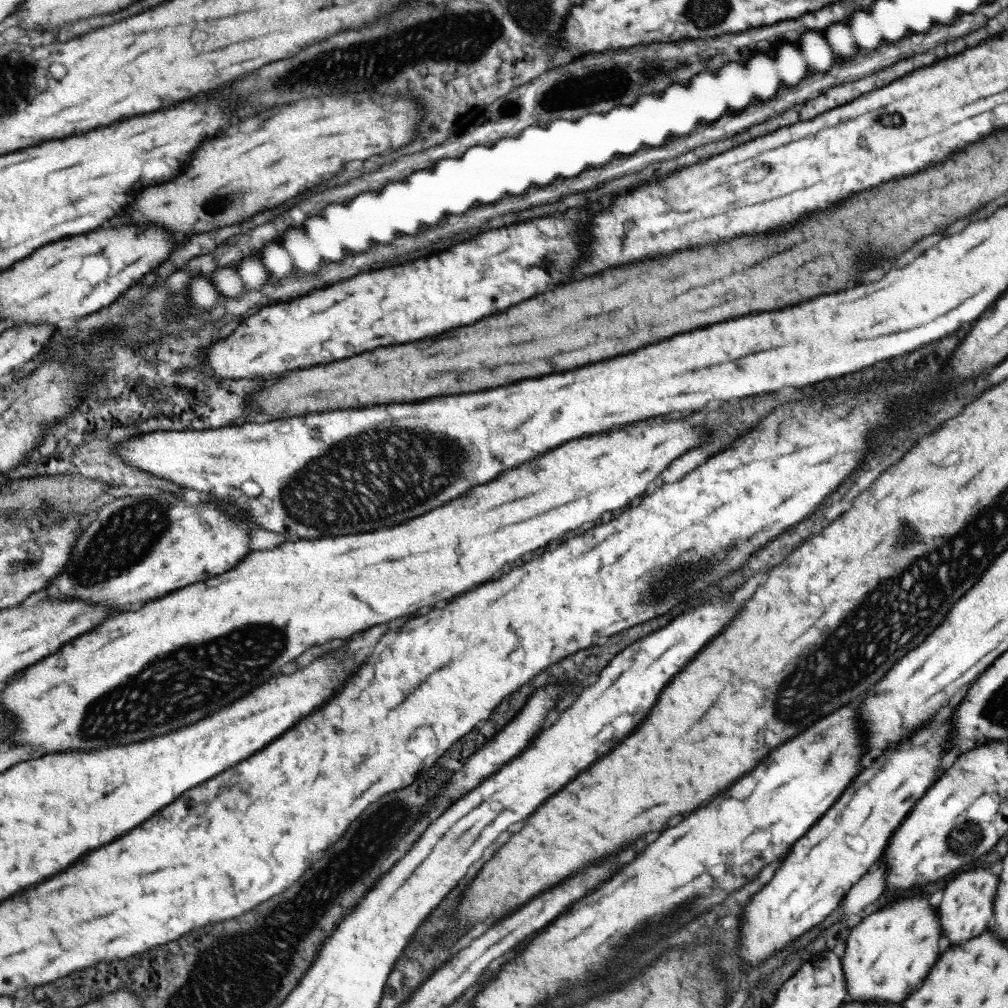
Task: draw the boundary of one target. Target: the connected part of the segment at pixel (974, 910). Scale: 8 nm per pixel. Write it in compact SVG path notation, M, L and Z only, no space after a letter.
M975 867L971 870L961 871L951 882L947 882L936 911L942 926L942 936L947 938L949 944L962 943L989 928L992 923L993 901L997 885L997 868L987 867Z

